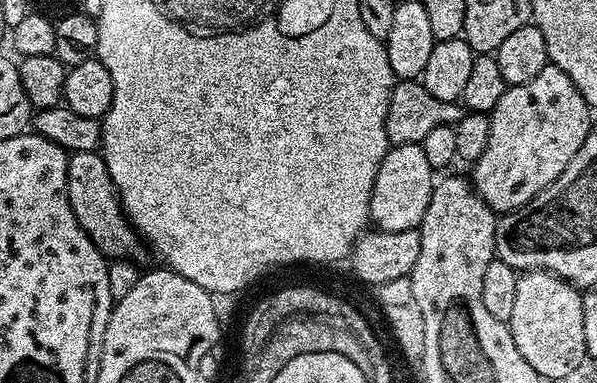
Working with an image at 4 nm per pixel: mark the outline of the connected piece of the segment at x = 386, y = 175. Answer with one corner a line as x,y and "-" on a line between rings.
420,144
391,146
377,168
377,180
373,180
370,221
380,230
401,232
413,230
423,223
425,208
429,208
433,185
433,167

